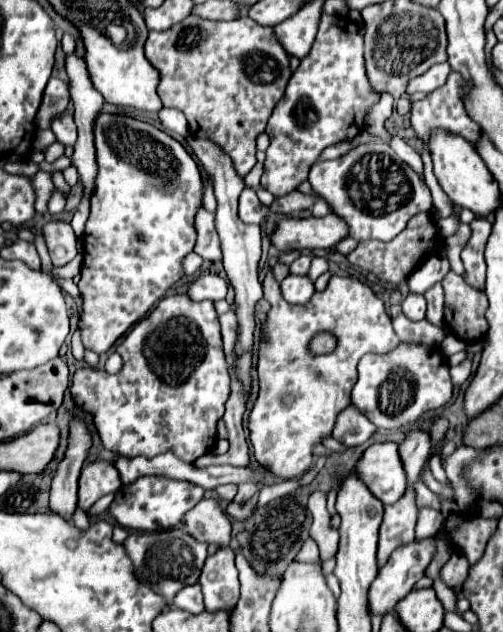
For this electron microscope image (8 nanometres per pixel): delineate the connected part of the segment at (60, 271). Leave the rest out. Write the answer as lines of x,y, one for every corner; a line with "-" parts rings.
77,254
73,261
69,262
63,267
52,269
52,274
59,278
64,279
72,279
78,274
80,274
81,267
82,267
83,255

